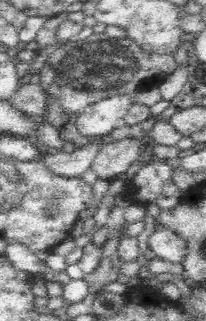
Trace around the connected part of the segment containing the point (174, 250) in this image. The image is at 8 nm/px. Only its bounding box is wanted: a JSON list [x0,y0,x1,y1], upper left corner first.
[147,229,187,267]

